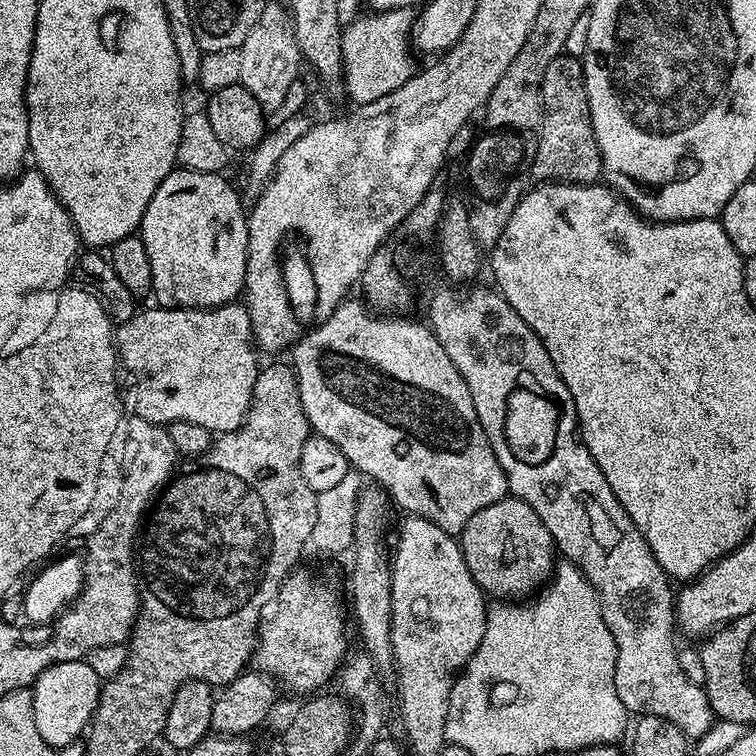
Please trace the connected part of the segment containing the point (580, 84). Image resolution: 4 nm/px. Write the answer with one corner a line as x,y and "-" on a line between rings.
561,54
546,66
546,111
538,129
540,141
536,144
536,161
532,172
540,182
567,182
594,184
604,171
602,154
594,138
590,106
584,85
584,65
576,54

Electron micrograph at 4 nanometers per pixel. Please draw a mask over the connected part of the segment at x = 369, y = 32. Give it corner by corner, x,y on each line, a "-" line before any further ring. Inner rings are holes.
396,8
392,12
372,12
368,16
360,16
352,25
343,29
340,45
342,46
342,58
344,59
343,83
348,84
348,92
352,95
352,104
359,106
369,104
378,98
386,98
398,86
402,86
414,75
412,60
408,57
410,52
410,37
414,31
414,16
409,9

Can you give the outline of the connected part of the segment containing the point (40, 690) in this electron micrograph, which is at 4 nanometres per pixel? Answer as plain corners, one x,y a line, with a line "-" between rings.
85,659
54,663
47,667
31,687
34,722
42,740
52,748
64,748
75,743
95,715
102,694
100,687
100,676

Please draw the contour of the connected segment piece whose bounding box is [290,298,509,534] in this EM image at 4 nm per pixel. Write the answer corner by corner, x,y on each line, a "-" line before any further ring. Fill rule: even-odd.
345,298
341,300
340,305
331,309
328,316
312,333
301,335
300,339
292,345
290,349
291,367
296,374
296,381
300,387
300,401
302,408
308,418
308,427
315,435
322,438
330,438
334,446
338,446
348,459
349,465
355,471
363,474
365,477
373,476
375,483
386,489
394,501
395,507
401,508
401,513
410,516
421,516
434,526
453,534
459,534
478,514
478,510
486,510
494,502
505,499
509,495
506,474
486,438
486,430
482,430
482,422
478,418
478,410
474,410
474,398
470,398
470,390
458,374
456,364
450,362
450,354
442,350
442,342
432,333
431,327
427,323
419,324
416,320
399,320
396,314
374,314
373,309
369,307
363,299

